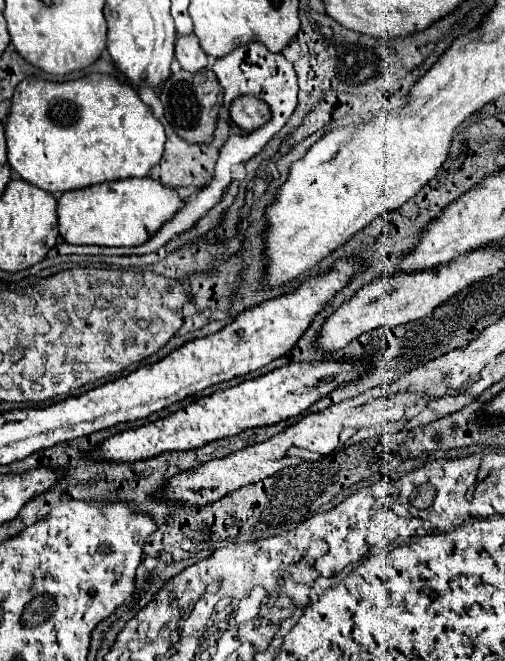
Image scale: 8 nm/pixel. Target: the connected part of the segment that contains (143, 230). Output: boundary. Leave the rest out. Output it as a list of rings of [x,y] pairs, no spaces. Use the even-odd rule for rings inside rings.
[[[125,178],[79,190],[69,190],[59,198],[59,232],[67,244],[95,246],[139,246],[163,228],[185,200],[177,190],[159,184],[153,178]]]

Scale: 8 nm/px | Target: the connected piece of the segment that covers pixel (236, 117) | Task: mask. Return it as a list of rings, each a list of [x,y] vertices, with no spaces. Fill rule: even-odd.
[[[239,96],[231,104],[231,120],[243,130],[253,132],[271,120],[271,108],[253,96]]]

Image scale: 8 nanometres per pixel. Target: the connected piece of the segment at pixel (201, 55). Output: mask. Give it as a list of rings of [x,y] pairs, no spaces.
[[[195,34],[181,36],[175,46],[175,58],[179,60],[181,68],[187,72],[199,72],[207,66],[207,54],[199,46],[199,38]]]

